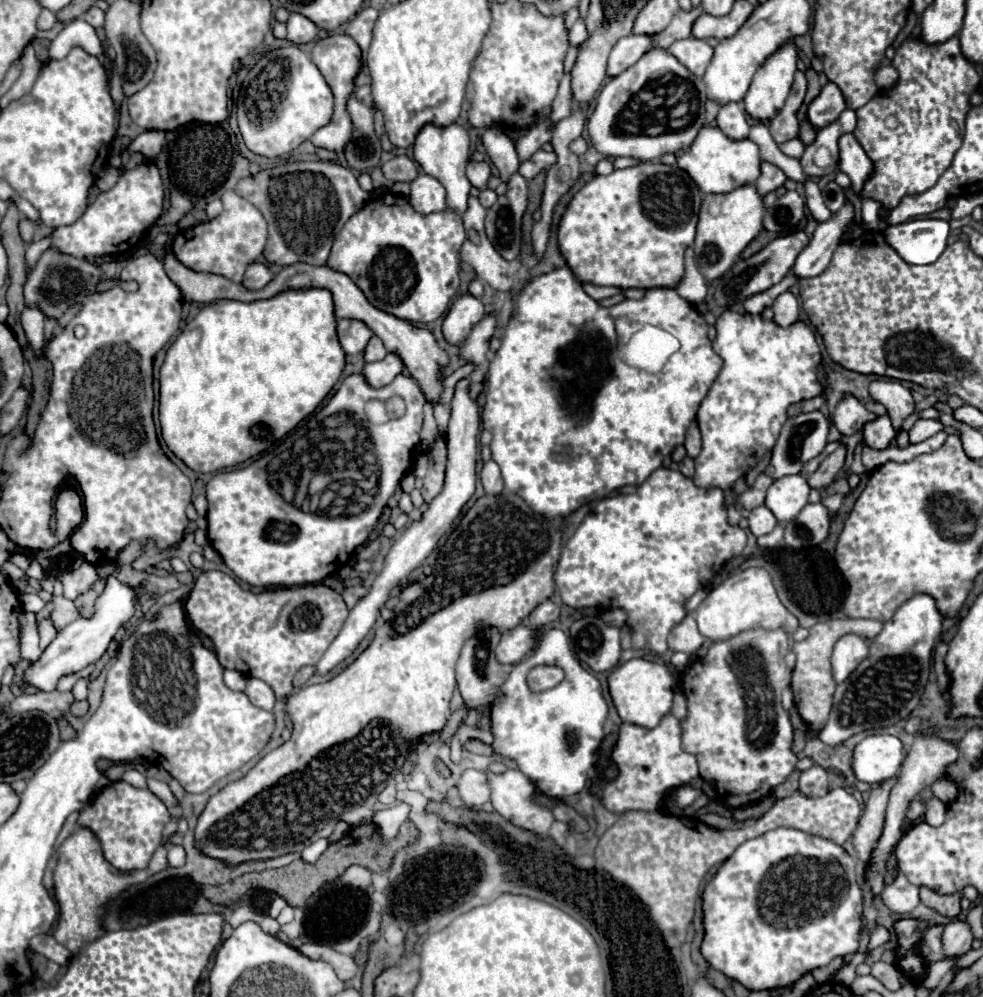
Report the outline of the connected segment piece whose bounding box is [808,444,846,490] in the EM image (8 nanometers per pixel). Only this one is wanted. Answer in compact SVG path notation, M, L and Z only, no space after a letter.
M840 444L832 454L828 454L828 456L820 462L818 470L808 476L808 484L810 484L812 488L818 488L818 490L826 488L828 484L834 482L836 474L838 474L840 468L844 466L844 460L846 460L846 446Z

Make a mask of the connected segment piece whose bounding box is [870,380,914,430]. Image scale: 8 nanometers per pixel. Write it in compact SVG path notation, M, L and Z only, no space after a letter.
M898 380L870 382L870 396L872 396L872 400L886 406L888 416L890 416L896 430L900 430L902 420L914 412L914 398L912 398L910 390L906 390Z

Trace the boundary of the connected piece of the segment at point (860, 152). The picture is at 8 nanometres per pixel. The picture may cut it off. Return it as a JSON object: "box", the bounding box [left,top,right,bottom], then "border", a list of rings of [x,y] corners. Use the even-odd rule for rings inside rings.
{"box":[840,134,874,196],"border":[[[844,134],[840,138],[840,170],[852,180],[852,192],[856,196],[868,182],[868,176],[874,172],[872,160],[852,134]]]}

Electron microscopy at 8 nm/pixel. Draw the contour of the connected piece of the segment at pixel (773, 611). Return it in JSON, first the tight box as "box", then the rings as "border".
{"box":[696,568,800,642],"border":[[[748,568],[748,570],[742,570],[742,572],[726,578],[696,608],[696,622],[698,622],[700,632],[714,642],[728,640],[728,638],[732,638],[744,630],[752,630],[752,628],[764,628],[764,630],[784,628],[788,634],[794,634],[800,628],[796,616],[792,616],[780,602],[778,594],[774,590],[772,578],[764,568]]]}

